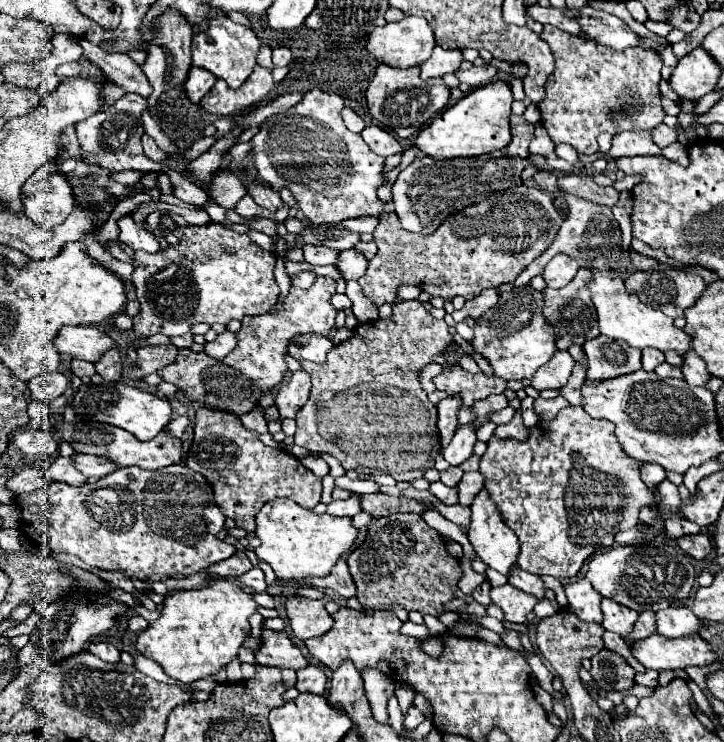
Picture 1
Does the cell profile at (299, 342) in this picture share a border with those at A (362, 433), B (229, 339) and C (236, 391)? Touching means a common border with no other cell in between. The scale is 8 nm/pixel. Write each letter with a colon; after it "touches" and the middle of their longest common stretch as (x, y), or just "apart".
A: touches (318, 362)
B: apart
C: touches (303, 334)

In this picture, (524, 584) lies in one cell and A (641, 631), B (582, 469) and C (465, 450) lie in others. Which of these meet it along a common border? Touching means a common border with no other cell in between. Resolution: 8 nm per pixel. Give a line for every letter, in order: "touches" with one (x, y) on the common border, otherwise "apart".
A: apart
B: touches (528, 571)
C: apart

